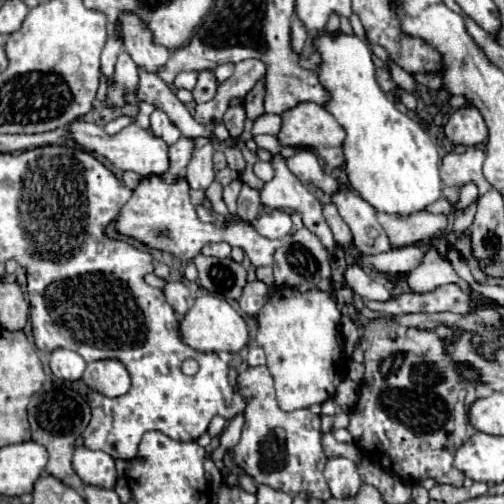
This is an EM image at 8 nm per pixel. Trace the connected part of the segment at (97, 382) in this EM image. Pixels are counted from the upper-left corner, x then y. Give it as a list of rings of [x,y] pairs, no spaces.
[[[102,359],[88,363],[82,381],[106,397],[120,397],[130,389],[130,375],[120,361]]]

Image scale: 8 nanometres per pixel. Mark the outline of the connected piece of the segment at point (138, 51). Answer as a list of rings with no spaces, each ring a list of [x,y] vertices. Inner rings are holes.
[[[124,15],[124,51],[134,59],[134,63],[148,73],[160,71],[170,59],[170,51],[152,43],[152,33],[146,27],[140,27],[136,15]]]

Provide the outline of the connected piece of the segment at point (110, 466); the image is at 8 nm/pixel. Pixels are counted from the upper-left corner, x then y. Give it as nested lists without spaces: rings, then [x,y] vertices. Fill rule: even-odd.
[[[76,447],[72,467],[84,485],[96,485],[112,489],[116,483],[114,459],[104,451],[92,451],[88,447]]]

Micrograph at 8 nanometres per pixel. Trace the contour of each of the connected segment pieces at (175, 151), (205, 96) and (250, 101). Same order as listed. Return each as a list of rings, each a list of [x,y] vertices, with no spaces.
[[[182,135],[174,145],[170,145],[168,155],[172,159],[172,167],[164,173],[164,179],[168,179],[168,183],[172,183],[172,179],[176,179],[176,175],[182,175],[186,165],[192,159],[192,153],[196,149],[196,137],[186,137]]]
[[[202,71],[198,75],[198,83],[192,91],[196,103],[206,103],[216,95],[216,77],[212,71]]]
[[[264,81],[256,83],[256,87],[244,97],[246,105],[246,117],[256,121],[260,115],[264,115]]]

